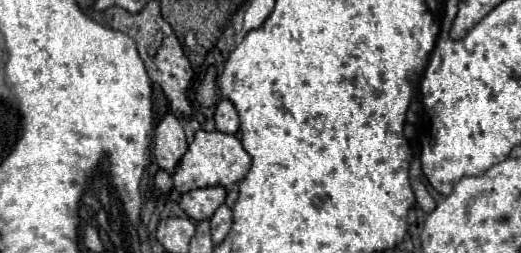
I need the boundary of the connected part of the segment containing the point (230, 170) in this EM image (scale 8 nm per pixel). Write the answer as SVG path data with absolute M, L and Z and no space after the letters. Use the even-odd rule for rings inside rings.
M199 130L195 134L193 142L189 144L185 156L175 166L175 172L169 174L167 170L159 170L155 174L153 190L149 190L147 196L155 198L159 194L169 194L171 190L177 190L179 194L185 194L185 192L191 192L191 190L197 190L197 188L207 188L207 186L231 186L247 174L249 166L251 166L251 158L243 150L239 138L235 138L233 134L219 132L219 130L213 130L213 132Z

